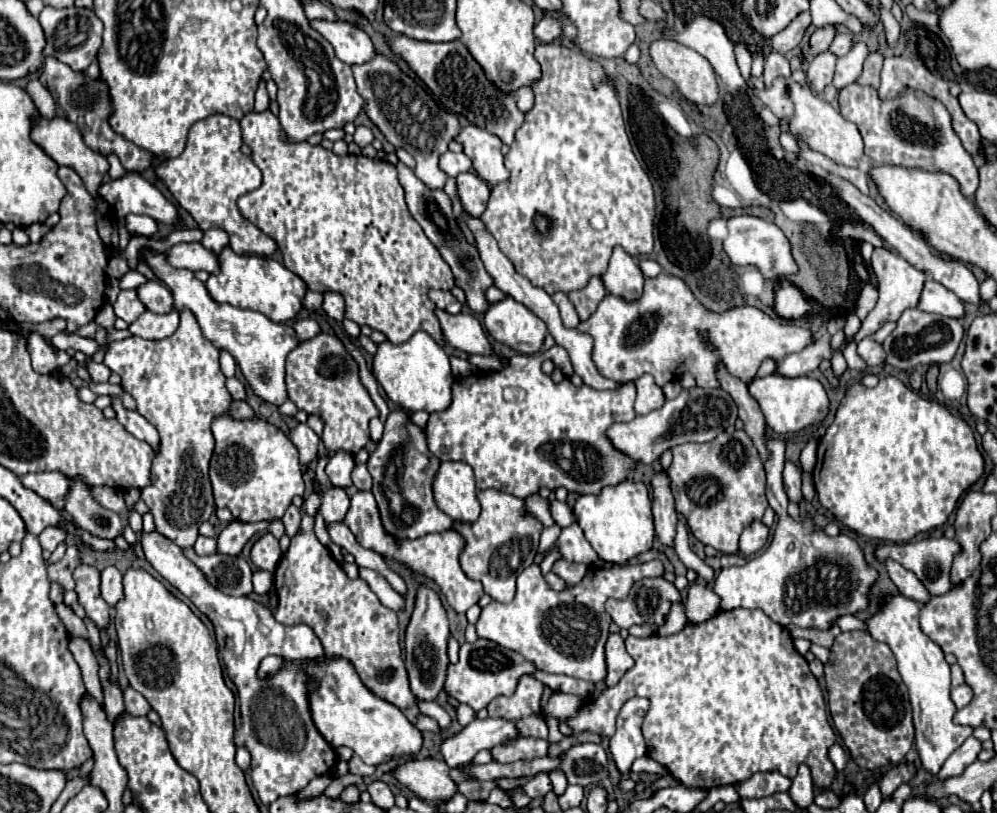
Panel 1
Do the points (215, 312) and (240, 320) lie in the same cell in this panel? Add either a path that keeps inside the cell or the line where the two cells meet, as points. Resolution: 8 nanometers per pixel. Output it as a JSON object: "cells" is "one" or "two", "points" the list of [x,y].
{"cells":"one","points":[[228,317]]}

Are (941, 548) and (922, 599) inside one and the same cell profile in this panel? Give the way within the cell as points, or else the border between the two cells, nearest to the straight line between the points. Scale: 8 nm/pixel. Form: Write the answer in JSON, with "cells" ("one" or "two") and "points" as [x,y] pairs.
{"cells":"two","points":[[885,564],[885,561],[892,559],[900,563],[905,569],[912,571],[932,596]]}

